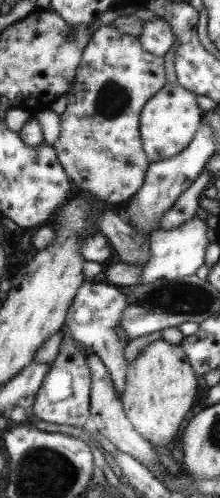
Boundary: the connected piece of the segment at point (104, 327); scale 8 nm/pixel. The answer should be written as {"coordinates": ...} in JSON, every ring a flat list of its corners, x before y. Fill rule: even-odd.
{"coordinates":[[99,280,85,281,77,288,76,294,71,299,71,305,67,308,62,327,62,330,67,331,76,343,91,349,103,362,119,399,123,394,128,366,123,356,123,348,127,344,127,339,125,339,125,333,119,329,119,320,121,320,125,306,127,306,125,295,112,284]]}

